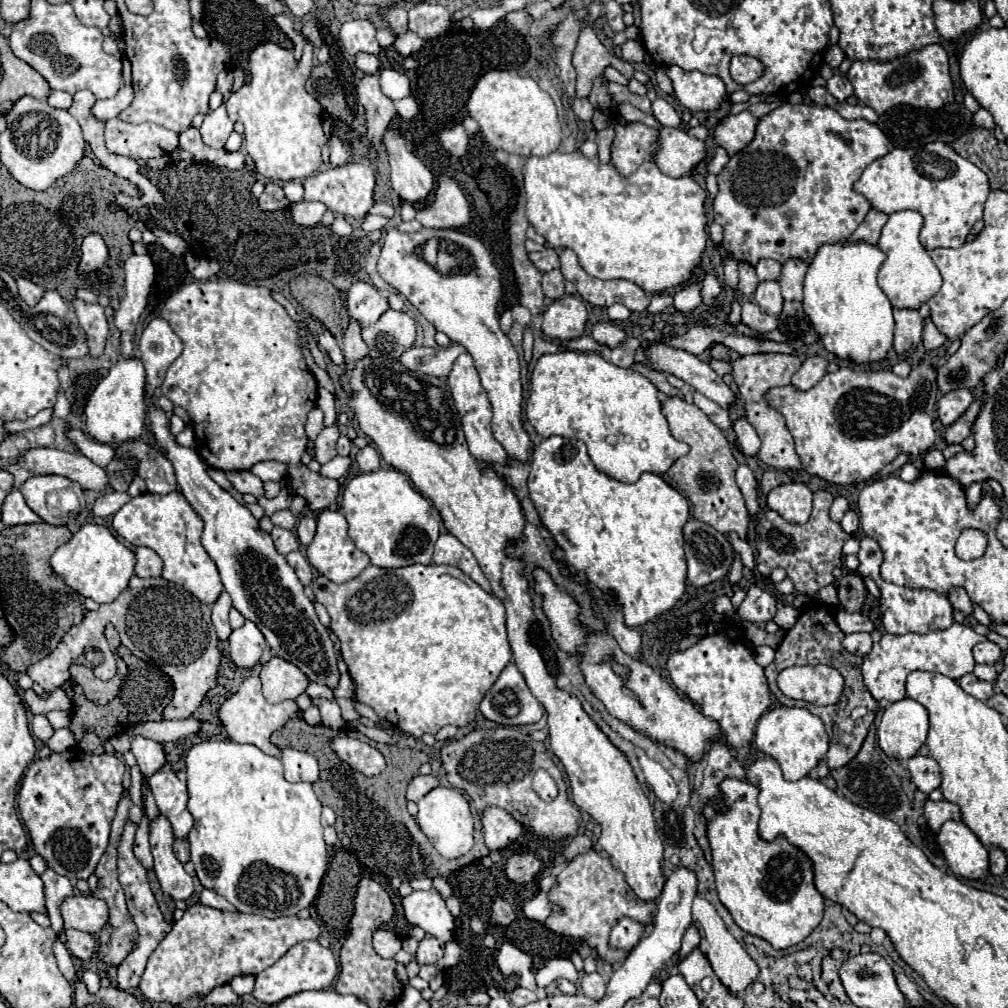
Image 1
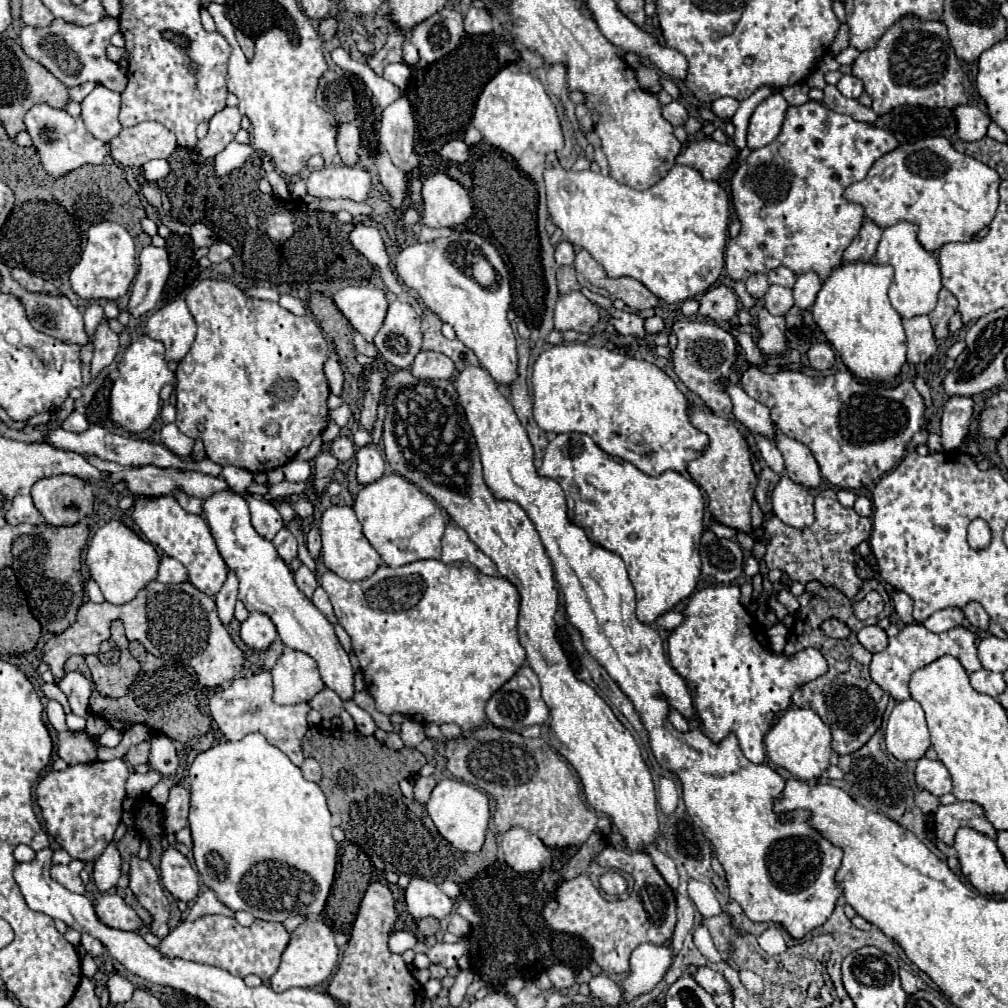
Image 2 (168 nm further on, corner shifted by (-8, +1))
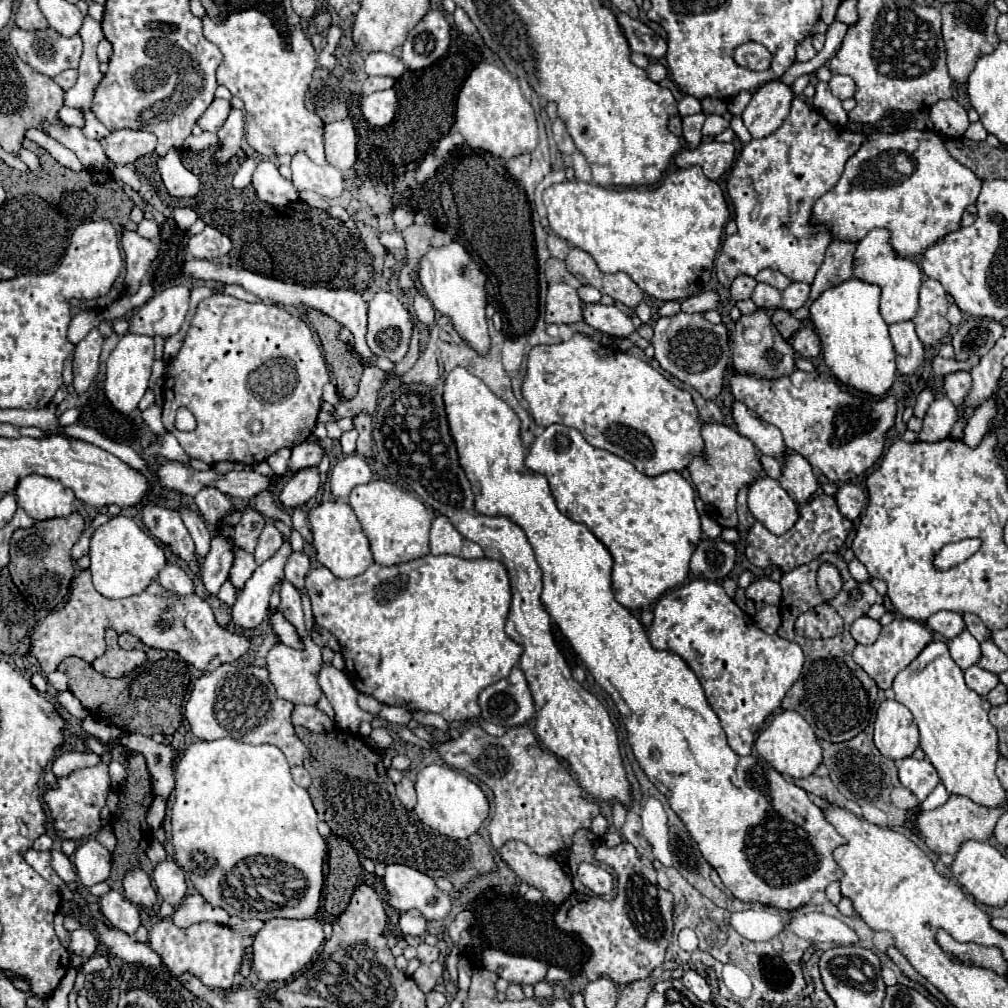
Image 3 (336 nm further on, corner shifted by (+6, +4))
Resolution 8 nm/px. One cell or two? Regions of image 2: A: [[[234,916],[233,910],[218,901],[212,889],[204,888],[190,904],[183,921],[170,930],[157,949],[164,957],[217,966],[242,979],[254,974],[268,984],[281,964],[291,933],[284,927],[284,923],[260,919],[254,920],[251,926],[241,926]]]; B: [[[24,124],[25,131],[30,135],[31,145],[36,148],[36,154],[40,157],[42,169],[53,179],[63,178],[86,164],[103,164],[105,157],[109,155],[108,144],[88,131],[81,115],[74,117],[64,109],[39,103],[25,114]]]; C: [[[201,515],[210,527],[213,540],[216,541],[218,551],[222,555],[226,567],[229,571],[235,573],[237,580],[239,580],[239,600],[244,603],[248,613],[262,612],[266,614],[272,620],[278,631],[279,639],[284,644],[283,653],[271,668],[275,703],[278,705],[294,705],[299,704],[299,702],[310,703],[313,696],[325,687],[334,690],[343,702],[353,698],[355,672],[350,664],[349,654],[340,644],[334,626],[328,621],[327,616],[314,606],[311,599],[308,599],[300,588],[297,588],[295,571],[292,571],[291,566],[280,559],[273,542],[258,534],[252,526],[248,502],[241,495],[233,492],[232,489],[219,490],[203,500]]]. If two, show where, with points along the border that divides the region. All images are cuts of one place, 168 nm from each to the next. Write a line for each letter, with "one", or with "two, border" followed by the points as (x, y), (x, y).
A: two, border (185, 917), (192, 920), (206, 913), (233, 917)
B: one
C: two, border (285, 648), (303, 651), (308, 655), (315, 662), (325, 686)

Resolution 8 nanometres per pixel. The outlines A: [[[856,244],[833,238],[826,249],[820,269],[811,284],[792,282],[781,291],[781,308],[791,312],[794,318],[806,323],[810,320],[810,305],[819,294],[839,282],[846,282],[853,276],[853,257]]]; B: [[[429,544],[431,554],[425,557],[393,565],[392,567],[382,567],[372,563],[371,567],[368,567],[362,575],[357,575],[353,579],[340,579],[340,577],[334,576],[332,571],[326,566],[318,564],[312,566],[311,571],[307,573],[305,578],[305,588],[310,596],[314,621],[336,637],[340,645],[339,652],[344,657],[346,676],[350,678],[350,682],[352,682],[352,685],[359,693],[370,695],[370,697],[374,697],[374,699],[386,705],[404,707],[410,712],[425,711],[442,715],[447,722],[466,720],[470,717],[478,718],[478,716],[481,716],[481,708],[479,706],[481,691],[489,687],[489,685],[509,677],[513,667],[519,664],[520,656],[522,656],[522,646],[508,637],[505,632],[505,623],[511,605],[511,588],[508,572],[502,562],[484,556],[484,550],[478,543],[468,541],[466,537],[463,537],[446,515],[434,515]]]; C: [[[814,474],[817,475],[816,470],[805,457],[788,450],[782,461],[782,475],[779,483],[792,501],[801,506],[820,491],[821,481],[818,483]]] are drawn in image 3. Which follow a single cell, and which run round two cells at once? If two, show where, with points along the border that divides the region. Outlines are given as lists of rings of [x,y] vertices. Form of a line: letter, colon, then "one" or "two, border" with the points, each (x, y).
A: two, border (811, 284), (808, 298), (791, 312)
B: two, border (431, 554), (447, 553), (464, 558), (484, 556)
C: one

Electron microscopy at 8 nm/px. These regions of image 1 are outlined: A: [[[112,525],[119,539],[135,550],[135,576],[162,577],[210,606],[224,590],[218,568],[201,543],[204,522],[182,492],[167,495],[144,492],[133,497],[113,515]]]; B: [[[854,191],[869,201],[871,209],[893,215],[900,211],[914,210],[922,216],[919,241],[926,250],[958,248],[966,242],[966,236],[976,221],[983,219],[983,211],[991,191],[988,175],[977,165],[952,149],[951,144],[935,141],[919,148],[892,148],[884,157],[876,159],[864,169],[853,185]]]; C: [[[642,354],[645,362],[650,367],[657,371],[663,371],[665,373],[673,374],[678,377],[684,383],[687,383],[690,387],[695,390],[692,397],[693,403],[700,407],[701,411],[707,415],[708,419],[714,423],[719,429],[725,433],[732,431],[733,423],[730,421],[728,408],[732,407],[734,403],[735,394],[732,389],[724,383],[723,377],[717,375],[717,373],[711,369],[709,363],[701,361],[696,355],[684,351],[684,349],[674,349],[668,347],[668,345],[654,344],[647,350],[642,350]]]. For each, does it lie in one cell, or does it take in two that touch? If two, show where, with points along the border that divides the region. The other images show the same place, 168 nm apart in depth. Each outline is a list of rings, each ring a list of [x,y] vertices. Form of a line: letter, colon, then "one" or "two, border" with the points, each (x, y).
A: two, border (134, 549), (140, 545), (148, 546), (163, 562), (161, 576)
B: one
C: two, border (695, 390), (711, 400), (727, 408)

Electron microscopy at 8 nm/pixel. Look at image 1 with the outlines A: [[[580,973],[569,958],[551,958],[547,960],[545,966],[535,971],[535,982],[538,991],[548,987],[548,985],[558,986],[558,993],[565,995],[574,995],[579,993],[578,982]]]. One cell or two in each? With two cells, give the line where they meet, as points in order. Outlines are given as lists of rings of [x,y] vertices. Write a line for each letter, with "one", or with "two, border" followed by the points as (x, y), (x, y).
A: two, border (554, 984), (560, 977), (565, 977), (577, 984)

